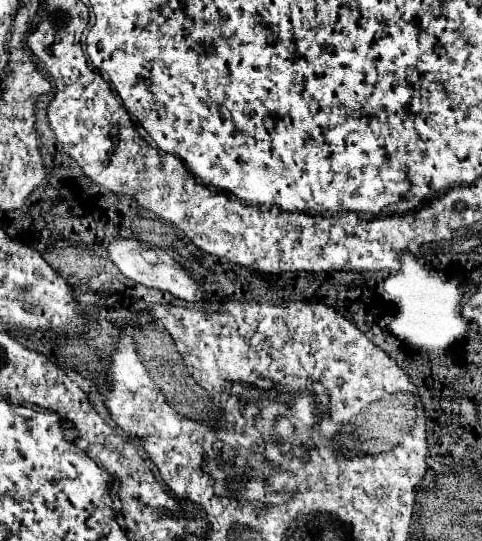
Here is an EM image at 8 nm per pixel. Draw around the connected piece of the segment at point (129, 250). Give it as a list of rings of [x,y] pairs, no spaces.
[[[114,239],[110,245],[108,245],[108,253],[110,253],[110,259],[116,263],[116,267],[132,281],[136,283],[142,283],[146,287],[154,287],[154,289],[162,289],[162,291],[168,291],[172,293],[174,297],[178,299],[184,299],[184,301],[202,301],[206,297],[206,293],[202,291],[202,287],[188,275],[188,271],[182,269],[182,265],[178,261],[174,261],[166,251],[158,249],[156,255],[158,255],[158,261],[150,261],[148,259],[148,247],[144,247],[142,243],[134,241],[134,239]]]

